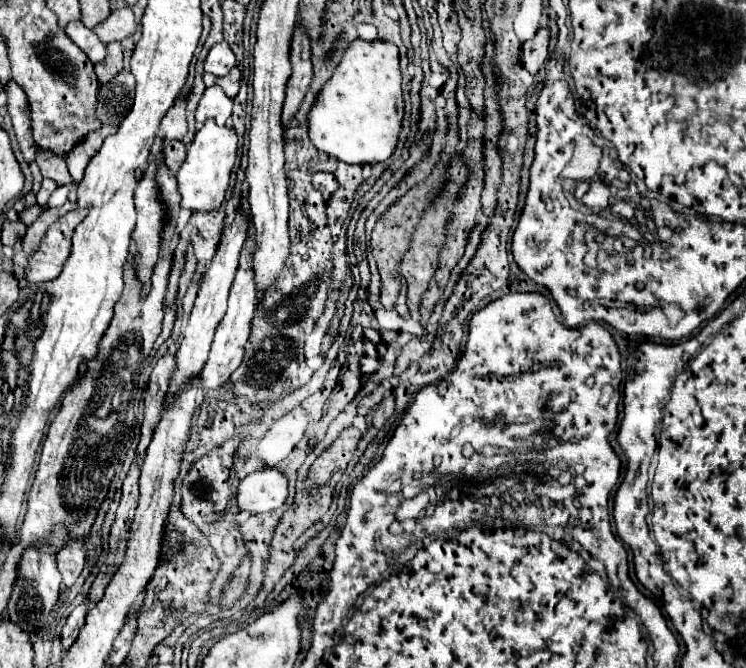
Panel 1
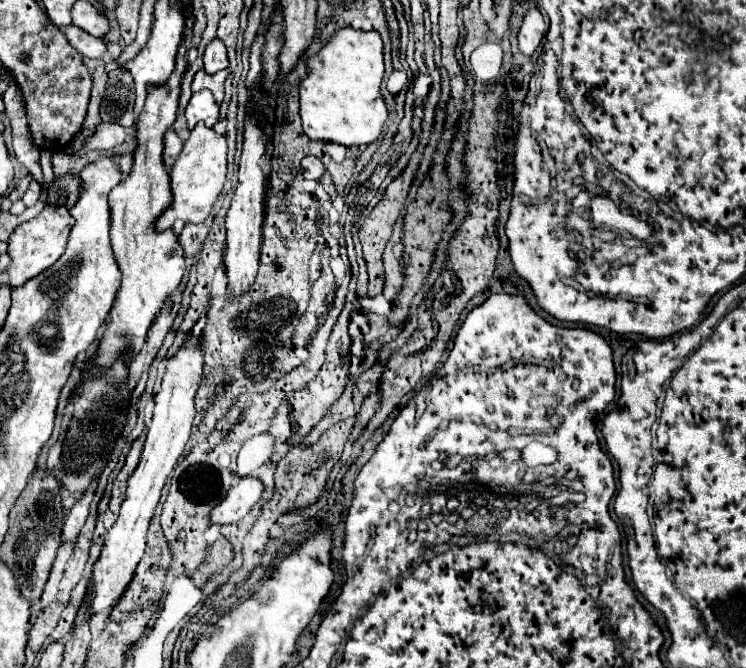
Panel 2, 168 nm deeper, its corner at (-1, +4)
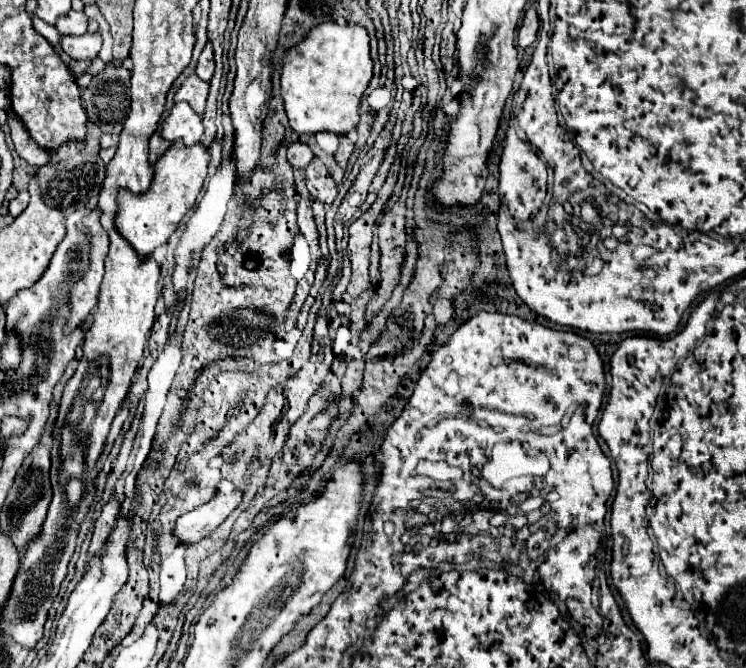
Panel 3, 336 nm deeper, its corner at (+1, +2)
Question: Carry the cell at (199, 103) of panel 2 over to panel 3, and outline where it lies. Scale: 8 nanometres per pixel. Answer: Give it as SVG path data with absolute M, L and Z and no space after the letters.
M186 102L174 104L174 108L168 112L166 120L162 122L160 134L168 142L182 140L186 146L194 146L200 142L200 138L204 134L202 118Z

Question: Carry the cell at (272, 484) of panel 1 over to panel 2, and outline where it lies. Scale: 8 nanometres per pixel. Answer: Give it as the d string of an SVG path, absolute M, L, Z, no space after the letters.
M240 478L226 494L226 498L210 512L212 524L232 524L244 518L252 506L262 498L264 484L260 478Z

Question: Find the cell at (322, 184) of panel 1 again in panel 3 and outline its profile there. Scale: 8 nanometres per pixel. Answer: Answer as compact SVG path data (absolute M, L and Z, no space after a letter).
M296 140L296 142L292 142L292 144L288 146L286 156L288 156L288 162L290 162L294 168L300 168L300 170L306 168L306 166L310 164L310 160L314 158L312 150L310 150L304 142L300 142L300 140Z

